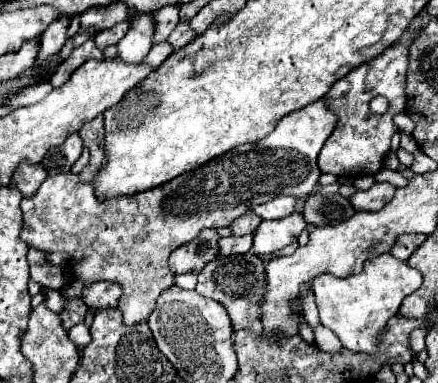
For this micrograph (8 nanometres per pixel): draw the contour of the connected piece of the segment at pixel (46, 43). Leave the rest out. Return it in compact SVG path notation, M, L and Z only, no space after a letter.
M58 17L58 21L54 21L54 25L50 25L50 29L46 29L46 33L42 33L42 47L36 57L36 61L40 65L46 65L48 61L52 61L58 55L58 51L62 49L64 41L66 41L68 25L70 25L68 17Z

